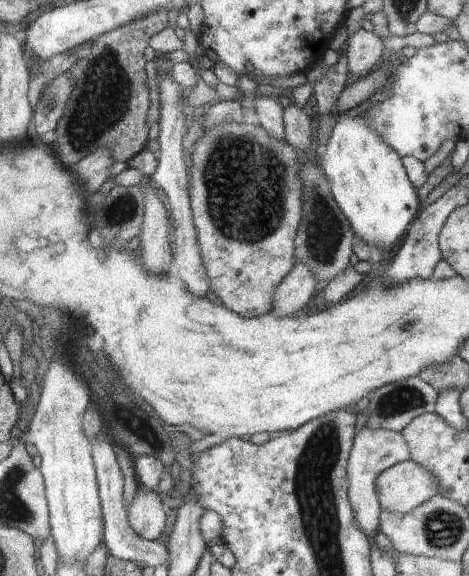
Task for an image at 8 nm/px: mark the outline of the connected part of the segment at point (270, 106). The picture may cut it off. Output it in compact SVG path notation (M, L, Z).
M260 95L255 98L254 111L260 125L266 133L276 139L285 141L285 127L283 122L283 108L276 95Z

